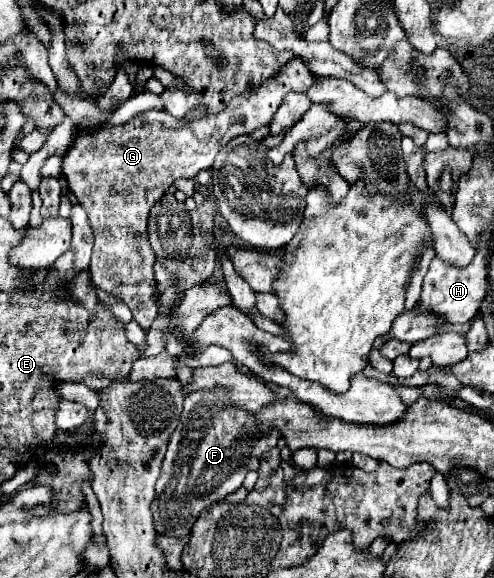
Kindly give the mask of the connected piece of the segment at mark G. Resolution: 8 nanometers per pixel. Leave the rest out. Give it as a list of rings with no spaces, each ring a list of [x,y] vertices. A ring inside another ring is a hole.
[[[294,56],[258,88],[234,96],[218,114],[188,122],[172,118],[164,110],[148,110],[128,124],[76,134],[64,156],[64,178],[72,194],[84,204],[94,232],[94,254],[90,262],[92,280],[100,290],[120,296],[144,330],[152,326],[160,312],[154,300],[156,280],[152,266],[156,256],[146,232],[152,204],[162,198],[174,180],[194,178],[200,170],[210,168],[218,150],[234,136],[270,124],[282,98],[290,90],[306,92],[316,80],[308,64],[300,56]]]

